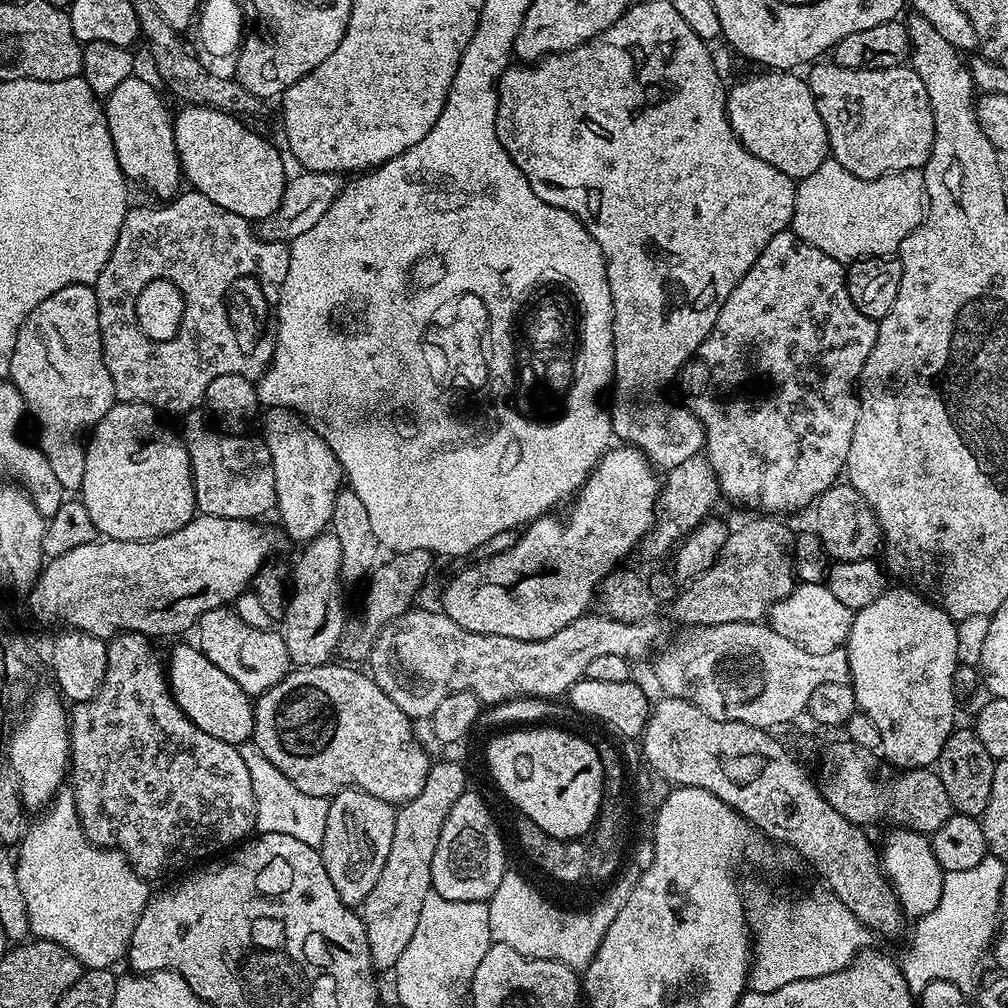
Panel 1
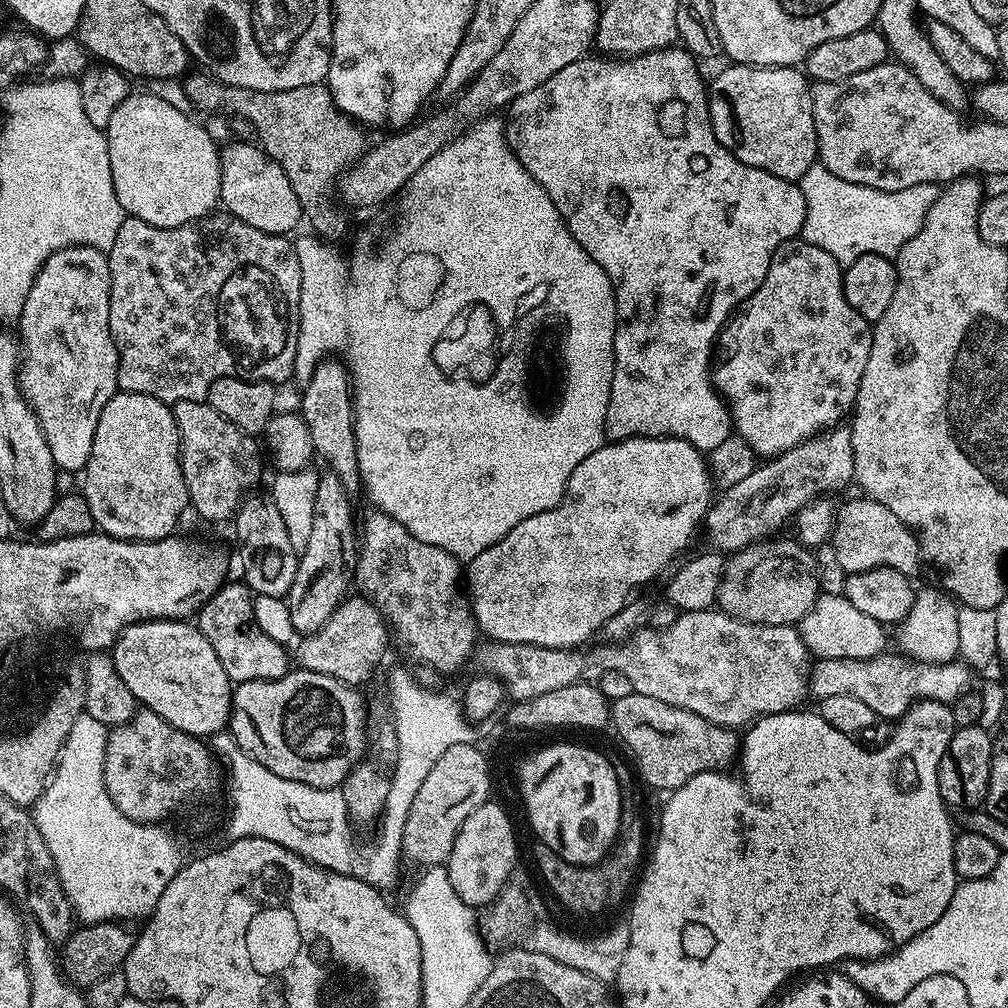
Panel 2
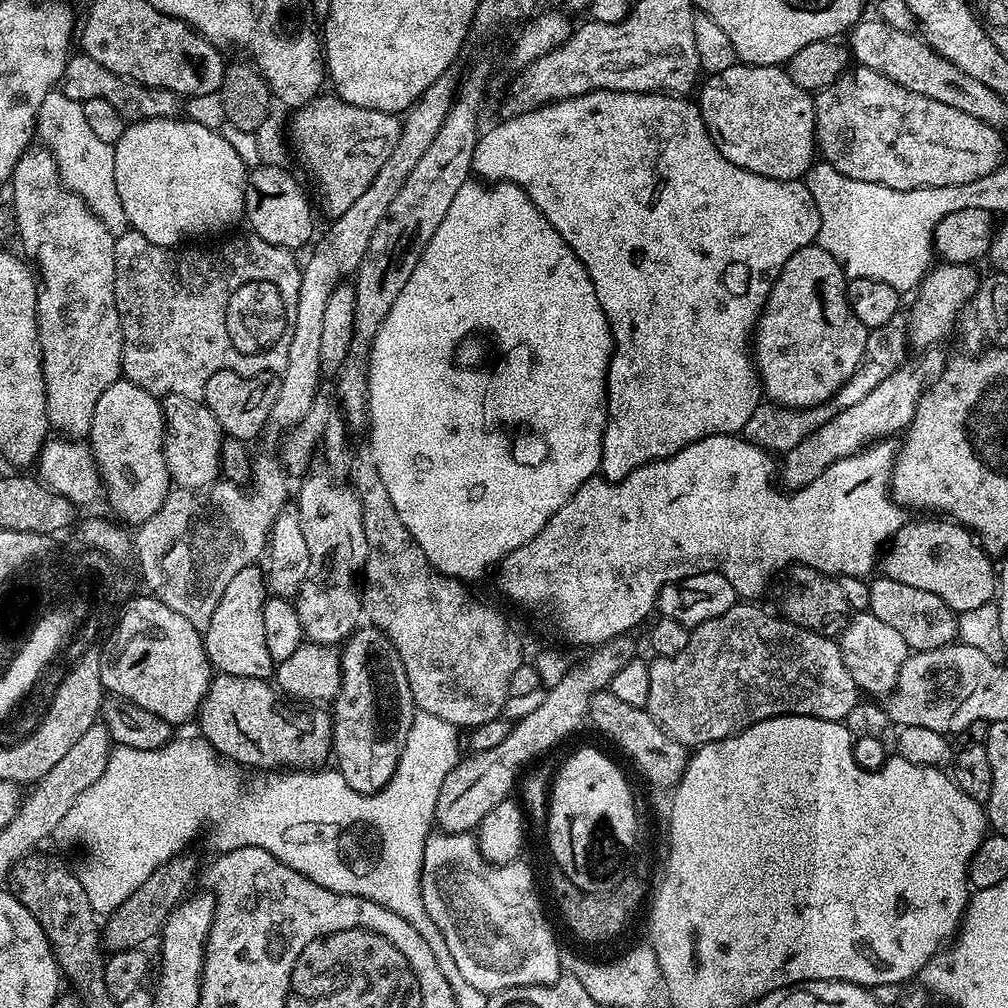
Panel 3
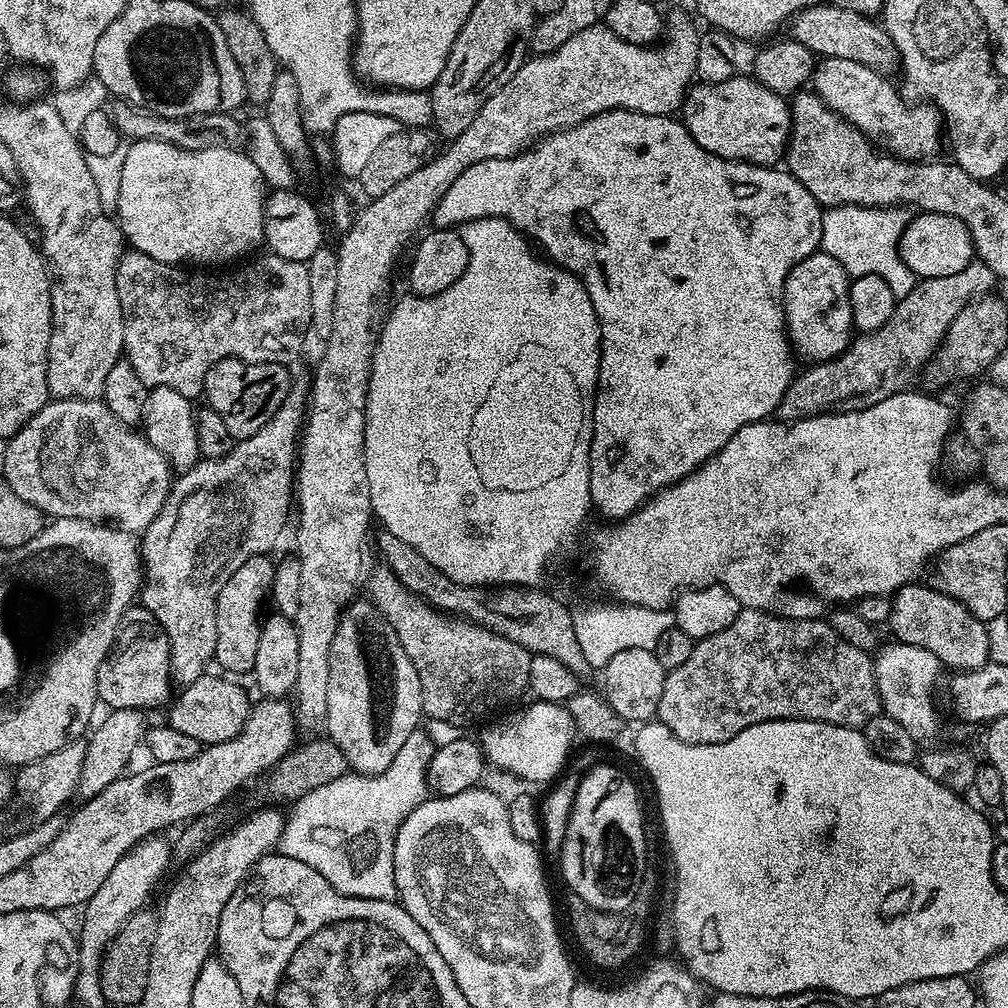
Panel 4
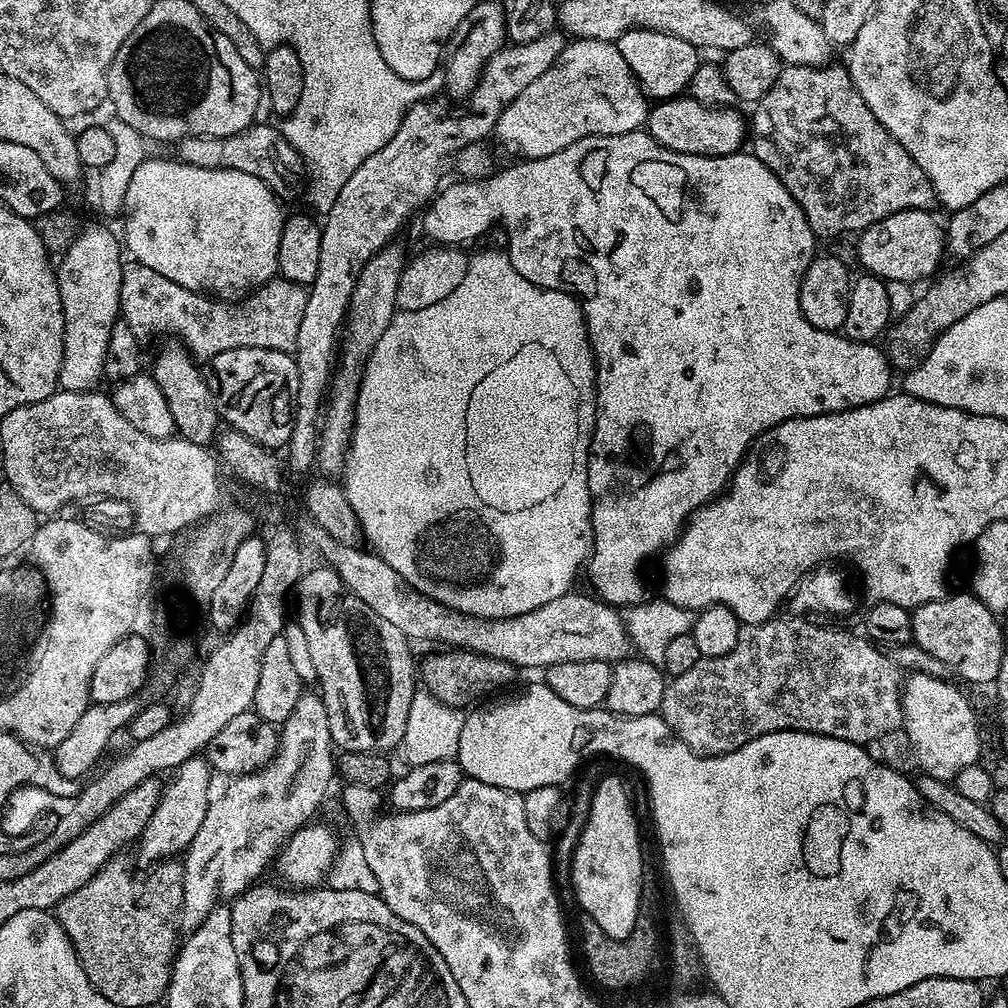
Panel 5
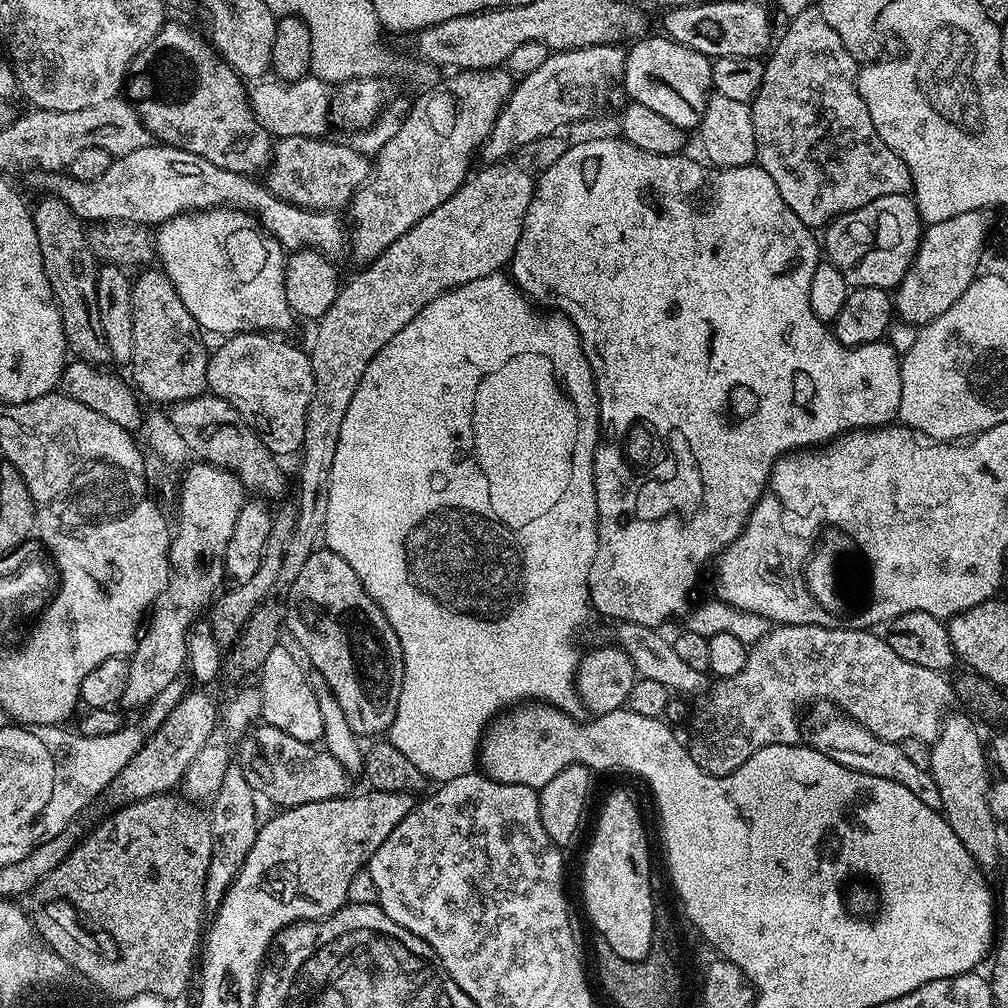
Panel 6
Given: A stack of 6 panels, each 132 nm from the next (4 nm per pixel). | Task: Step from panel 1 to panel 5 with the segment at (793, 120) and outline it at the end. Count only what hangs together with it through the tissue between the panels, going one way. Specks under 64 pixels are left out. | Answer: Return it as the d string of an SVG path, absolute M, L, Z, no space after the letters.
M691 94L673 96L670 100L662 100L651 105L648 113L646 131L662 146L666 146L675 152L682 154L694 154L695 156L725 156L731 152L739 152L746 144L746 120L735 112L732 106L713 106L704 104L701 100L695 100Z

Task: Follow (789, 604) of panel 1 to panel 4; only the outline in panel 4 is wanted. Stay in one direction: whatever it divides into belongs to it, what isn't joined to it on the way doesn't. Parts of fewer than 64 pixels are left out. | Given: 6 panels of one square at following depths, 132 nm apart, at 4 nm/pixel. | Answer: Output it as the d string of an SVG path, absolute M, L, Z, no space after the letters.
M885 643L874 656L874 674L883 715L894 718L894 722L901 724L917 742L932 740L940 732L940 712L932 701L932 691L942 673L941 662L930 654L930 650L922 650L922 646L891 643Z

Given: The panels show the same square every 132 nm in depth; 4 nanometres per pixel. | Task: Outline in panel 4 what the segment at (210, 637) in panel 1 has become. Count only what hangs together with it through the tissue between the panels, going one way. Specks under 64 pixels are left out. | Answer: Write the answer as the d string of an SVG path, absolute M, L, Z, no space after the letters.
M268 554L246 558L246 562L242 562L242 566L238 566L238 570L234 570L234 574L230 574L226 586L222 586L222 590L218 593L218 602L216 603L218 642L216 643L214 660L217 665L220 663L225 668L225 670L223 669L225 673L236 674L232 672L245 672L245 674L248 674L251 673L254 666L254 653L258 650L258 634L260 633L260 625L262 623L260 607L266 604L266 601L269 599L272 583L274 582L274 574L276 573L276 564L274 560L271 560L272 558Z

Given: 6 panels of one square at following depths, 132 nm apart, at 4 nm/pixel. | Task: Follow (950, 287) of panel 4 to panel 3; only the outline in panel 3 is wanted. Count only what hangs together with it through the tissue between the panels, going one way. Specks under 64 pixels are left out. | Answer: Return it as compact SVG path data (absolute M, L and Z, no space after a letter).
M893 322L871 329L866 338L866 350L862 354L862 362L858 370L850 374L848 381L829 400L809 408L789 408L771 402L761 402L746 422L742 433L744 439L773 454L789 452L790 449L798 446L798 442L802 442L814 430L821 428L830 418L834 418L839 412L854 406L855 403L862 402L862 398L866 398L866 394L870 394L870 390L874 390L878 382L886 382L886 378L890 378L890 374L897 372L901 364L905 363L909 355L908 348L910 349L910 341L903 323Z

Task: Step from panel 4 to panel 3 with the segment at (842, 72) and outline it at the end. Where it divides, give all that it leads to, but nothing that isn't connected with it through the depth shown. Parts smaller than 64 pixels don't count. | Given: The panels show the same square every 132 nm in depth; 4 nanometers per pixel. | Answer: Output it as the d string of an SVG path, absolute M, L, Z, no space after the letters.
M853 67L833 84L815 93L814 99L819 155L823 163L834 166L838 174L851 180L874 182L894 190L958 186L986 178L986 174L999 168L1006 160L1004 140L992 125L970 118L970 114L962 114L962 110L954 110L954 106L934 102L934 98L926 98L926 94L914 94L914 90L906 90L906 86L890 82L890 78L878 74L878 70Z

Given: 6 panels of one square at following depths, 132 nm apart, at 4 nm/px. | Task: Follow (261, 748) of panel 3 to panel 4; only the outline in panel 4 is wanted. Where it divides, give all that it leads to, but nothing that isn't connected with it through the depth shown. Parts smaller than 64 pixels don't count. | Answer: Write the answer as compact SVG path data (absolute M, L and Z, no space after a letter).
M204 673L194 682L185 685L179 691L181 693L175 700L167 720L169 727L189 735L202 746L226 742L237 736L244 729L250 711L250 699L248 700L247 694L244 693L243 686L235 684L232 681L235 679L213 674Z

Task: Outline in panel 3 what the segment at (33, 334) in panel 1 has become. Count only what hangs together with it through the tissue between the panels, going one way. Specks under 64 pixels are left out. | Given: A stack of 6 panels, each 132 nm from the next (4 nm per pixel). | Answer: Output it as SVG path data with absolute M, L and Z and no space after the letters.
M43 146L29 147L22 154L18 166L14 166L12 171L11 188L10 203L16 211L15 231L18 233L18 240L20 238L20 244L24 247L23 255L38 269L36 317L42 350L48 422L57 433L69 438L84 438L90 430L98 398L102 398L106 386L122 376L122 326L114 290L116 236L86 206L82 197L60 181L56 159Z

